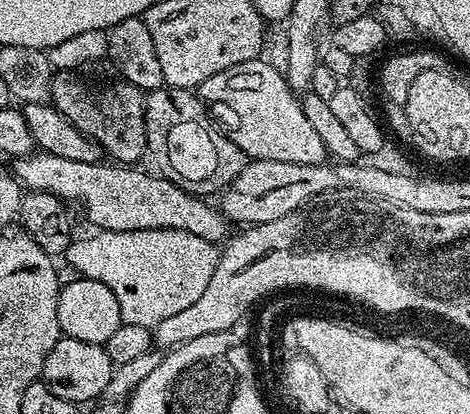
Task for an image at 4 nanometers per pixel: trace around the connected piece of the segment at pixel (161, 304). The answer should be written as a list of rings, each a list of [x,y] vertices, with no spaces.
[[[163,228],[162,230],[130,230],[129,232],[95,233],[97,236],[88,236],[85,240],[77,239],[66,253],[66,259],[72,263],[73,273],[79,274],[85,280],[102,282],[114,290],[120,307],[120,319],[123,323],[134,326],[146,326],[155,329],[158,322],[178,314],[198,298],[206,286],[210,286],[210,278],[214,278],[214,270],[220,261],[220,252],[217,245],[210,240],[204,240],[196,233],[186,230]]]

